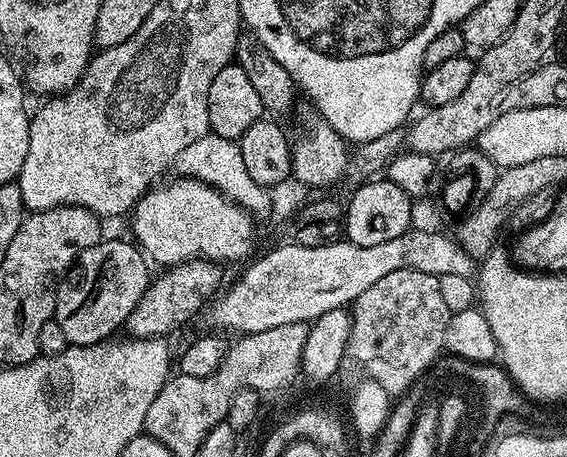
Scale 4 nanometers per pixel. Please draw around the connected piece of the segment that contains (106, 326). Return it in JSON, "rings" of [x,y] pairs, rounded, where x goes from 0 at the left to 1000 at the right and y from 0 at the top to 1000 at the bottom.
{"rings":[[[190,523],[155,540],[136,560],[101,624],[101,665],[93,687],[104,720],[111,720],[116,753],[131,759],[159,759],[205,735],[266,617],[265,578],[235,532]]]}

